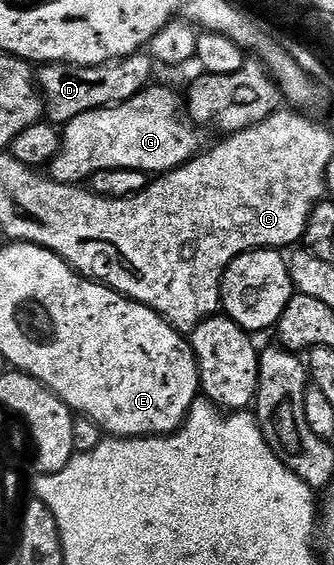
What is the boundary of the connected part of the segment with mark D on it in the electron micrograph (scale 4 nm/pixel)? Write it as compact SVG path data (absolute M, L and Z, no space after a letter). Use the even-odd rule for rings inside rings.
M148 52L133 53L106 65L63 65L45 63L36 70L37 87L45 103L48 120L58 127L92 109L107 109L130 101L137 93L149 88L154 80L155 62Z

